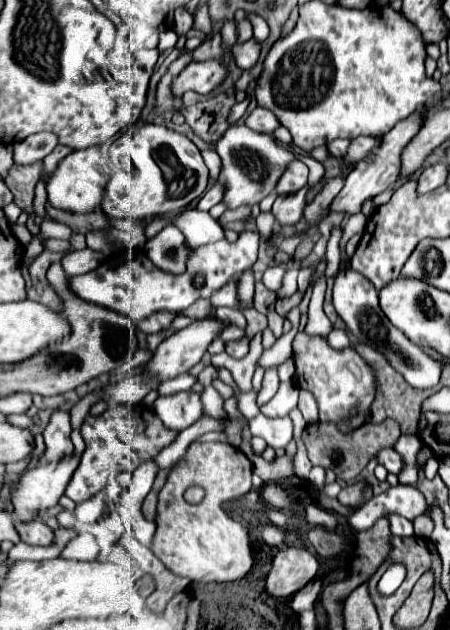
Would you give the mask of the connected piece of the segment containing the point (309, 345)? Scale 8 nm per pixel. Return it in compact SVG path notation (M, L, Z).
M304 331L294 337L292 355L296 367L294 383L314 395L320 409L320 421L332 421L338 425L342 419L346 419L350 427L360 427L366 423L366 415L378 391L378 379L368 361L364 361L352 347L336 351L324 337L310 337Z

